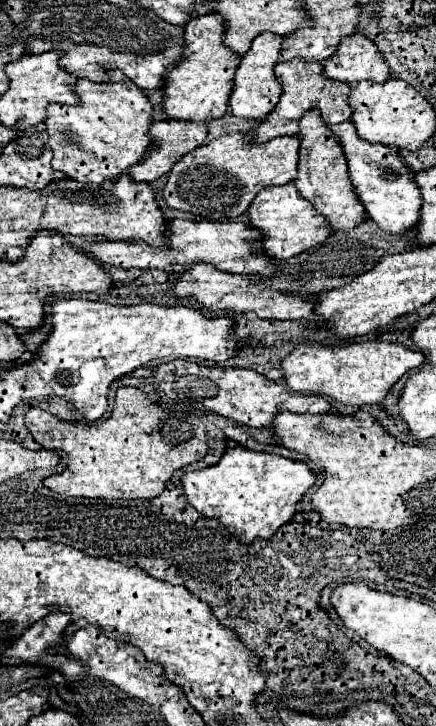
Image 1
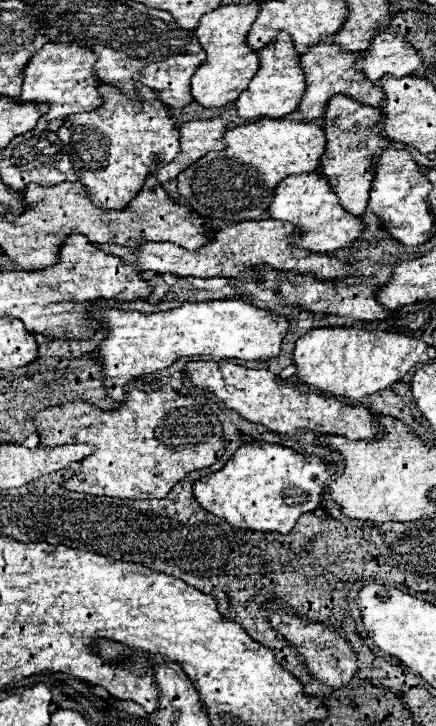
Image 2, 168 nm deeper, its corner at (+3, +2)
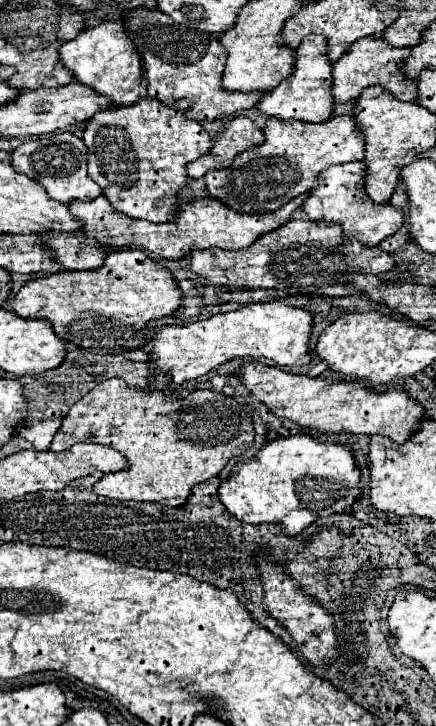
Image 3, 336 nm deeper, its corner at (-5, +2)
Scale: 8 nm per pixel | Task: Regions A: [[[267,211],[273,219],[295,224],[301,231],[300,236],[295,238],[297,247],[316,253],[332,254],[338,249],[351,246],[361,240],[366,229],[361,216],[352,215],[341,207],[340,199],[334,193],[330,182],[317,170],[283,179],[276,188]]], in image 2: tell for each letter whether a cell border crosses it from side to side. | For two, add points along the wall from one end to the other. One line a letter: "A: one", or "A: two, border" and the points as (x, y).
A: one

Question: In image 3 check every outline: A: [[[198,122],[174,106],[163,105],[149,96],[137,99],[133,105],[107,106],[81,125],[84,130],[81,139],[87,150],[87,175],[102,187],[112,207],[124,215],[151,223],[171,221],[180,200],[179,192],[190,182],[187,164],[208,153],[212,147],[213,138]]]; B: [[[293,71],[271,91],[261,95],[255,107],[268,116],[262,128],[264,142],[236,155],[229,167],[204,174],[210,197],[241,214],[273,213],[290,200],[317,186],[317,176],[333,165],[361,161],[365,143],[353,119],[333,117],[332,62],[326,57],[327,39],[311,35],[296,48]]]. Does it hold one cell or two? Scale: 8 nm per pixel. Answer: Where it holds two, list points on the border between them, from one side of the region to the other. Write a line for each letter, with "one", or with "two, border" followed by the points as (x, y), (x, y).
A: one
B: two, border (331, 115), (322, 122), (308, 122), (296, 119), (281, 120), (275, 116), (268, 117)

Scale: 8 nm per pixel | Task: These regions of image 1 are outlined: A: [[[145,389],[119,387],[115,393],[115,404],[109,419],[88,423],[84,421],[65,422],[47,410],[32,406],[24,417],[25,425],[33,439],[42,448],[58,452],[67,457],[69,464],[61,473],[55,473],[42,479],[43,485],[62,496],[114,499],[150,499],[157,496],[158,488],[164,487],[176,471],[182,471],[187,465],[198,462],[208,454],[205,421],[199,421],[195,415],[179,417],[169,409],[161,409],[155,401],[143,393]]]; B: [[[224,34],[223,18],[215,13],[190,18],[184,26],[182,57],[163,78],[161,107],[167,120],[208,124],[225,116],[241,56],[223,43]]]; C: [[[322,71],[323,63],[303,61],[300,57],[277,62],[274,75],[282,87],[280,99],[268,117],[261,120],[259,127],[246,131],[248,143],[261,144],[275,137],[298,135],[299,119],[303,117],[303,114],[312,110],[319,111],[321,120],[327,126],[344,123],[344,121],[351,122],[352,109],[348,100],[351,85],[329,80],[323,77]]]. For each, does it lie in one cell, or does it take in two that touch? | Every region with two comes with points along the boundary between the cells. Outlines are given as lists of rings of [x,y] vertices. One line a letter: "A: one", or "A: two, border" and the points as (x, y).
A: one
B: one
C: one

